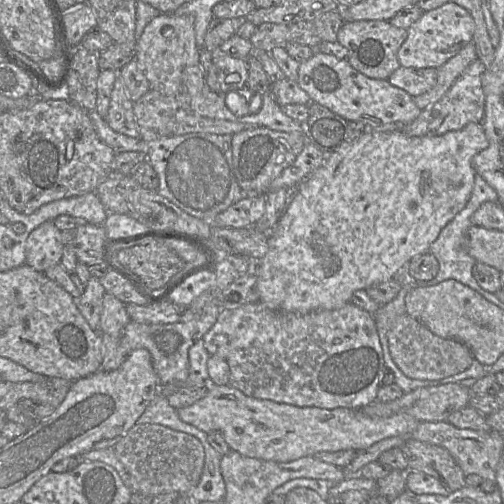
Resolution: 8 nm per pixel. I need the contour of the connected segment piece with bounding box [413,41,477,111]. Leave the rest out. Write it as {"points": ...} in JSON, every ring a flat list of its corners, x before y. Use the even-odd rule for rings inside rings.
{"points":[[472,41,437,69,436,85,428,92,413,97,414,104,422,111,436,103,476,59,476,49]]}

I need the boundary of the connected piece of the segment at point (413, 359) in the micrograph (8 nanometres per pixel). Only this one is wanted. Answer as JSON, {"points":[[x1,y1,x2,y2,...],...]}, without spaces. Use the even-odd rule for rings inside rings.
{"points":[[407,313,392,323,388,331,388,346,397,367,411,379,441,380,465,371,473,360,470,349,464,343,435,335]]}

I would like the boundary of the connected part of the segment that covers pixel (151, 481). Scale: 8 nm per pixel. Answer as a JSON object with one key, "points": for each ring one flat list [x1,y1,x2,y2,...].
{"points":[[136,424,114,446,117,459,124,465,138,485,138,495,158,495,176,492,186,496,200,481,204,467,204,448,192,435,172,430,160,424]]}

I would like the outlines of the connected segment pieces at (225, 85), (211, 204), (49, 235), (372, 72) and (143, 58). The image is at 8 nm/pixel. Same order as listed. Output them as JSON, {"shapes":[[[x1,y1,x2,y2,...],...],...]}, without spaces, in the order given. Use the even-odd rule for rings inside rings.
{"shapes":[[[218,49,212,52,212,61,217,72,219,92,246,87,248,71,245,59,231,57]],[[96,110,88,112,100,139,113,149,122,152,143,152,159,177,157,193,187,214,206,223,232,204,246,198,232,172,232,135,189,133,169,136,152,143,114,131]],[[47,221,32,231,26,241,25,264,44,272,61,262,66,235,53,221]],[[363,20,343,23,337,42,347,49,346,60,355,70,372,79,388,80,400,67,397,52,407,35,407,29,395,27,389,21]],[[163,14,153,18,135,43,135,59,147,77,150,89,165,95,180,94,185,87,182,72,190,66,199,65,200,48,196,44,194,17]]]}

